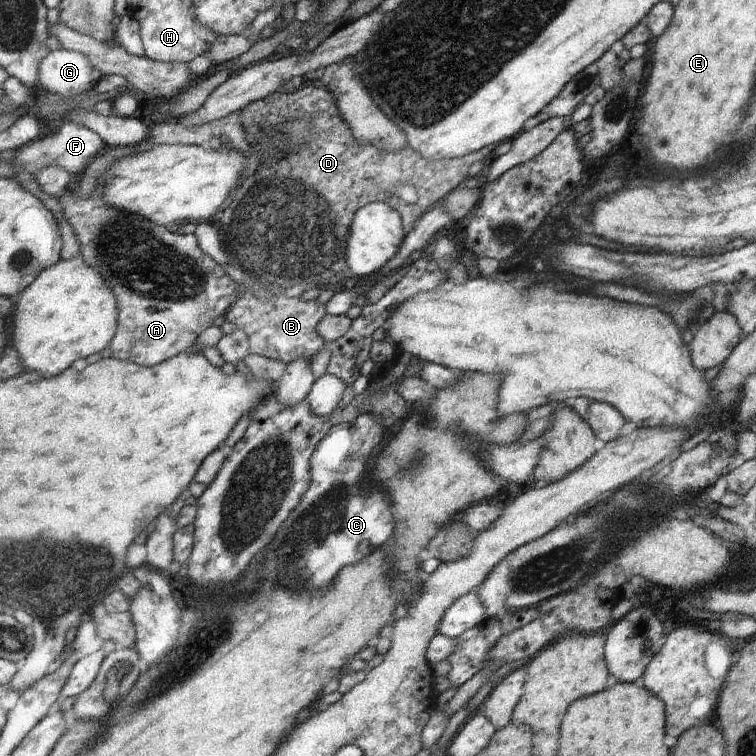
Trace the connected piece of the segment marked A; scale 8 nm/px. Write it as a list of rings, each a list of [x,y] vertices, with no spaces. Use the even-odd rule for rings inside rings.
[[[69,187],[59,198],[61,212],[74,230],[85,262],[105,278],[117,298],[120,325],[110,350],[112,357],[137,362],[141,366],[156,366],[195,347],[197,338],[213,326],[221,316],[226,317],[233,304],[240,298],[237,282],[221,266],[199,248],[194,235],[169,232],[168,228],[141,218],[139,214],[117,210],[105,202],[105,194],[93,191],[88,198],[81,198],[78,189]]]

